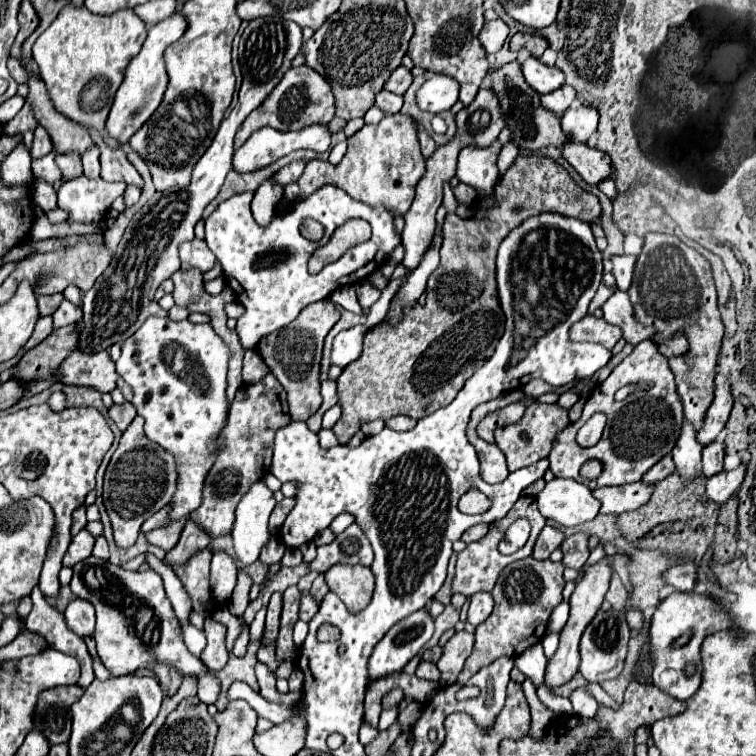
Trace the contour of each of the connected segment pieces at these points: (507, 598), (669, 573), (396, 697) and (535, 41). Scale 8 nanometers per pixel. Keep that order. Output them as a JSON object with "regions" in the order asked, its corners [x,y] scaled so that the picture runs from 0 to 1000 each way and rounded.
{"regions":[[[[704,735],[672,746],[653,780],[653,807],[643,823],[638,823],[630,831],[630,852],[624,865],[616,870],[616,878],[606,894],[606,905],[616,905],[624,892],[630,892],[632,884],[646,881],[661,868],[688,868],[690,860],[704,854],[706,849],[714,849],[722,836],[722,823],[728,817],[728,810],[733,802],[743,796],[743,780],[749,767],[743,765],[746,749],[741,743],[730,741],[709,741]]],[[[897,746],[884,754],[878,754],[876,767],[886,775],[892,775],[899,783],[913,783],[921,770],[921,749],[918,746]]],[[[522,910],[516,914],[515,918],[511,918],[505,925],[505,937],[517,938],[526,937],[528,930],[533,925],[534,917],[529,910]]],[[[698,48],[696,63],[701,66],[701,71],[704,71],[706,77],[714,77],[714,74],[720,71],[720,66],[725,63],[725,56],[722,56],[717,48]]]]}

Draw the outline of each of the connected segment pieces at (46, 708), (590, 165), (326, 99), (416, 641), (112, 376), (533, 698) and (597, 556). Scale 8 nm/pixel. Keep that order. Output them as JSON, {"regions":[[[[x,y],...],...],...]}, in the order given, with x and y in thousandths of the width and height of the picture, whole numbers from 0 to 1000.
{"regions":[[[[103,905],[95,907],[74,907],[66,913],[58,913],[50,923],[50,934],[45,939],[45,963],[69,984],[90,981],[93,974],[93,958],[95,944],[93,934],[111,918],[111,910]]],[[[751,185],[743,193],[743,206],[762,222],[762,228],[778,243],[791,243],[794,238],[810,233],[810,220],[807,220],[804,204],[799,204],[788,196],[780,196],[778,190]]],[[[407,87],[384,90],[376,98],[373,108],[357,122],[352,135],[347,135],[347,140],[341,140],[341,146],[336,146],[336,151],[325,156],[325,161],[312,177],[310,190],[312,196],[317,196],[320,188],[325,188],[328,180],[347,167],[360,167],[365,172],[399,172],[410,164],[429,164],[423,159],[437,161],[439,156],[442,156],[442,130],[437,111],[418,93],[410,93]]],[[[553,807],[526,823],[511,836],[505,849],[495,857],[487,876],[487,899],[489,905],[534,886],[534,881],[558,860],[574,836],[574,820]]],[[[98,463],[82,479],[79,492],[82,492],[85,508],[116,511],[130,519],[148,519],[159,500],[153,492],[151,476],[140,463],[130,468],[114,468],[114,466]]],[[[696,897],[696,899],[690,902],[690,913],[693,913],[693,921],[696,921],[696,926],[698,926],[701,944],[704,944],[701,974],[704,974],[704,976],[717,976],[717,974],[720,974],[720,963],[728,958],[728,952],[733,950],[733,944],[730,944],[728,937],[722,937],[722,934],[712,926],[709,907],[704,905],[701,897]]],[[[794,717],[794,720],[791,720],[791,722],[788,722],[783,730],[780,730],[780,738],[778,738],[778,743],[772,746],[772,751],[770,751],[770,754],[765,754],[765,765],[762,765],[759,770],[765,772],[765,770],[767,770],[767,765],[770,765],[770,757],[772,757],[772,754],[775,754],[780,746],[786,746],[786,743],[794,743],[799,735],[802,735],[802,730],[799,730],[799,725],[796,725],[796,717]]]]}

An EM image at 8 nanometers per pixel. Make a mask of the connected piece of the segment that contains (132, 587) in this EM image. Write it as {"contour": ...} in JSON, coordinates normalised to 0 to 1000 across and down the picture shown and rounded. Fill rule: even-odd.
{"contour":[[[124,735],[103,743],[98,749],[98,762],[93,770],[95,783],[103,791],[111,791],[116,796],[124,799],[127,804],[127,833],[124,833],[124,847],[127,847],[127,860],[132,865],[132,873],[138,876],[138,881],[148,889],[148,894],[161,894],[161,892],[175,892],[183,884],[198,884],[204,876],[225,876],[230,878],[235,886],[241,886],[243,892],[254,892],[262,894],[262,923],[272,931],[280,931],[288,921],[291,905],[288,899],[275,889],[275,884],[265,876],[265,870],[257,870],[251,865],[251,860],[246,857],[243,847],[241,847],[241,836],[238,836],[238,825],[228,810],[228,802],[217,786],[217,772],[214,765],[206,754],[164,754],[161,749],[148,749],[146,743],[138,741],[127,741]],[[135,749],[138,754],[143,754],[148,759],[148,767],[153,767],[153,796],[143,794],[140,788],[127,788],[119,786],[111,759],[116,751],[130,751]],[[185,796],[193,796],[193,823],[177,823],[172,817],[172,804],[183,802]]]}

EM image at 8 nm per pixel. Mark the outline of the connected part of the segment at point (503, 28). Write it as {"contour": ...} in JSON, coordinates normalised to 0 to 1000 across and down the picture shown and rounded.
{"contour":[[[664,26],[640,29],[640,34],[635,40],[635,56],[638,56],[643,71],[656,71],[664,63],[669,50],[672,50],[672,34]]]}

